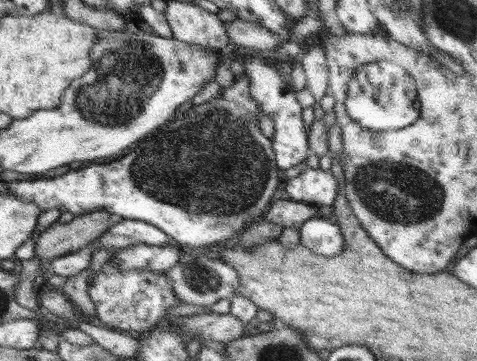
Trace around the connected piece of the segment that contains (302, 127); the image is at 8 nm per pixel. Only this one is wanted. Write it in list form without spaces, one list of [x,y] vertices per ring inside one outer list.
[[[252,60],[245,69],[250,80],[250,96],[260,104],[260,110],[266,116],[272,118],[274,124],[274,135],[272,135],[272,150],[275,154],[277,167],[282,170],[292,168],[302,164],[310,155],[308,148],[308,134],[306,133],[306,124],[302,119],[303,108],[298,104],[296,91],[288,82],[284,74],[266,66],[262,60]]]

